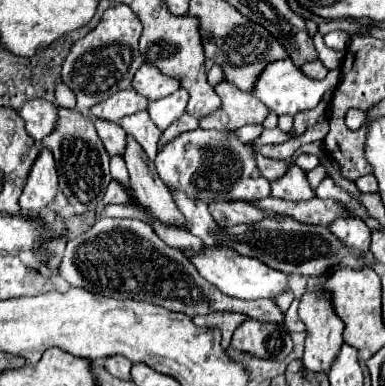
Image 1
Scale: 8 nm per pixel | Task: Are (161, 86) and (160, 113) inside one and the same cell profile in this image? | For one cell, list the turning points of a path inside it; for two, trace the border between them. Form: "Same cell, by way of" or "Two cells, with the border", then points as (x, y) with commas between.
Two cells, with the border (150, 101), (156, 101), (157, 99), (168, 97), (169, 95), (171, 95), (171, 93), (174, 93), (175, 91), (177, 91), (177, 89), (181, 88)

